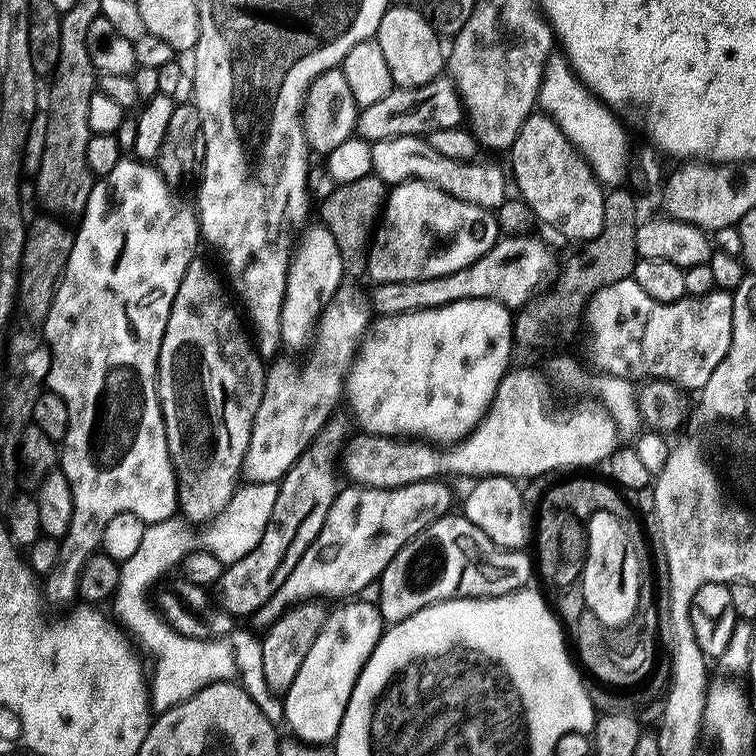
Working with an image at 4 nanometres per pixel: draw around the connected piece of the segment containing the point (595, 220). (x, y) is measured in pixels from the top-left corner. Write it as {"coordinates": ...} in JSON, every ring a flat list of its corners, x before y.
{"coordinates":[[543,110,533,111,531,116,520,127,518,138,514,138,510,149,512,155,512,168,510,164,510,176,514,181,514,188,518,191,519,199,525,200,530,206,533,217,544,224,549,224,556,232,561,232,568,240,580,240,587,242,596,237,602,230,604,221,605,189,597,180,587,157,580,152,566,138,566,134,556,125,552,117]]}

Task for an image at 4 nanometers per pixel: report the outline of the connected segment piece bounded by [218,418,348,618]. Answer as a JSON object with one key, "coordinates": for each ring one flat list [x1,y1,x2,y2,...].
{"coordinates":[[329,419,316,439,296,459,293,466,278,484,278,498,274,498,274,510,270,510,270,522,262,534,258,546,238,562,228,564,220,579,218,591,224,599,223,607,234,618,259,613,266,602,276,593,278,585,286,582,292,567,298,559,296,539,300,536,300,527,308,520,309,541,318,538,328,511,336,496,342,491,342,483,336,477,336,459,340,456,340,447,348,436,348,424,344,420]]}

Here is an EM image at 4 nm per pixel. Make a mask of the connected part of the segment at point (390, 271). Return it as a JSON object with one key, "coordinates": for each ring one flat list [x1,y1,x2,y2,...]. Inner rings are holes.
{"coordinates":[[410,180,407,184,395,185,387,193,384,211,373,235,372,246,368,250,367,275,373,276,377,285,386,282,414,282,422,278,442,278,442,274,454,274,454,270,462,270,482,258,482,254,489,252,497,239,496,217,489,209,462,202,449,192,443,192,422,180]]}

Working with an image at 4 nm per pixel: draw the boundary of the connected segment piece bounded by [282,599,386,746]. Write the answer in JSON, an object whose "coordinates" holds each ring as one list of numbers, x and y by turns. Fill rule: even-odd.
{"coordinates":[[359,599,341,604,344,605,329,615,318,638,314,638,314,646,310,646,310,654,306,654,306,662,302,662,298,678,294,678,282,700,287,726,289,724,296,731,293,733,310,745,324,746,335,741,356,679,386,627,377,605,366,604]]}

